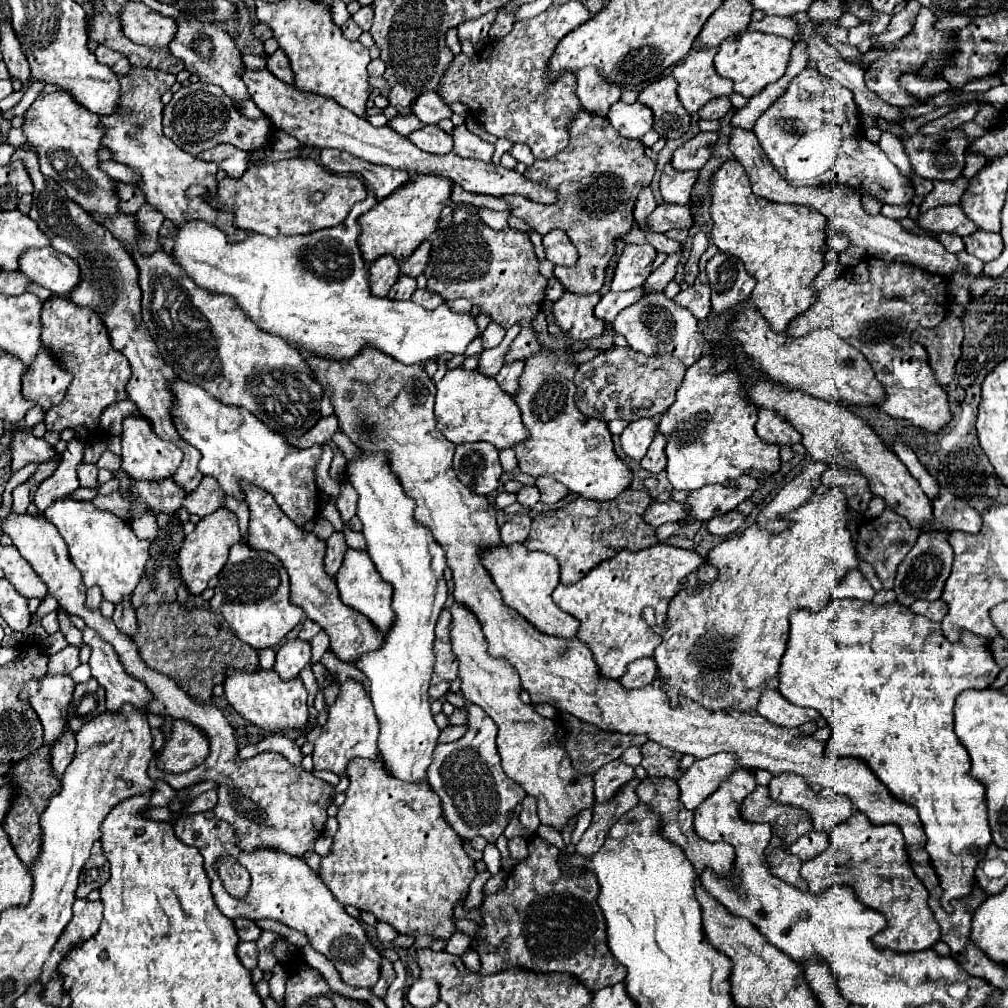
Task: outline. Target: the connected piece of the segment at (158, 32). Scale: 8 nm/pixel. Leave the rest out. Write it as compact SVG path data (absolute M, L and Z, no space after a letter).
M141 2L125 4L125 8L119 12L119 20L125 36L131 42L151 48L165 48L177 30L175 20L161 16Z

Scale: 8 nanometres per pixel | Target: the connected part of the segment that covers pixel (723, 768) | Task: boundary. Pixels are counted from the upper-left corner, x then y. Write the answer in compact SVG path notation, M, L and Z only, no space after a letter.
M729 752L707 756L705 760L695 760L677 780L681 790L679 800L687 810L695 810L707 796L711 796L719 788L721 780L725 780L737 768L739 764Z

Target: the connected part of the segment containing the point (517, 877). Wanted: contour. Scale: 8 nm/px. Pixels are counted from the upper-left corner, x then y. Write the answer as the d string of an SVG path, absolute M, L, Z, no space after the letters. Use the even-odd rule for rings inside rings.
M539 836L529 840L529 852L531 852L529 858L519 862L511 870L513 876L509 876L507 886L495 894L489 894L483 906L479 908L485 920L485 926L479 928L477 932L477 948L475 948L477 954L481 956L479 972L493 974L493 972L501 972L511 966L521 966L525 970L533 970L541 974L563 972L563 974L569 974L573 980L581 982L583 986L587 986L591 992L623 982L627 976L625 966L611 954L607 946L607 936L605 936L607 926L605 926L603 912L597 904L597 896L599 896L597 880L581 880L583 874L579 876L563 874L557 866L559 850ZM513 916L517 916L519 922L523 924L519 936L511 936L509 932L509 918Z

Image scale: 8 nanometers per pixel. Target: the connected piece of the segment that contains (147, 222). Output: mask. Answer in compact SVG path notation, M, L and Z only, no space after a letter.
M145 202L137 210L137 224L145 232L145 244L141 244L141 250L145 254L151 254L157 248L159 228L161 228L163 220L165 220L165 216L161 212L157 212L157 208L153 208L149 202Z

